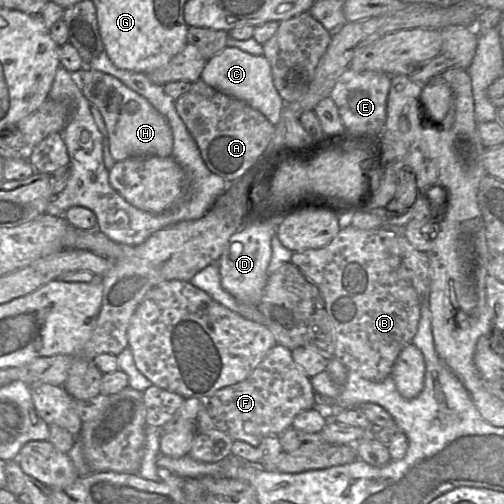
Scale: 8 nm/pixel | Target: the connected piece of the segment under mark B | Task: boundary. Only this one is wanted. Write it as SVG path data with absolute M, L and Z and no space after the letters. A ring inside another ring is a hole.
M344 226L340 228L338 234L328 245L318 249L308 249L303 252L293 252L290 262L294 264L302 272L302 274L312 283L314 283L319 289L324 301L325 310L328 314L334 331L334 357L343 363L348 371L355 372L367 380L379 382L389 376L392 373L393 366L402 349L406 345L412 343L420 320L419 298L415 289L407 279L407 272L399 257L399 236L395 232L387 229L376 228L363 230L352 226Z

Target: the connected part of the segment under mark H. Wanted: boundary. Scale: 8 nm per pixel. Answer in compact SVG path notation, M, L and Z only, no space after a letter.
M84 67L75 74L84 97L97 107L107 129L106 143L115 162L133 156L169 157L173 149L171 127L161 113L143 96L125 86L117 78Z

